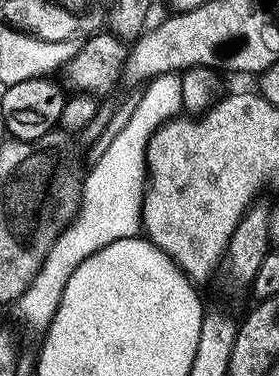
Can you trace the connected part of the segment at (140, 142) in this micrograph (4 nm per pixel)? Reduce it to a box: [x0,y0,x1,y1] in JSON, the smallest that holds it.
[16,73,183,331]

